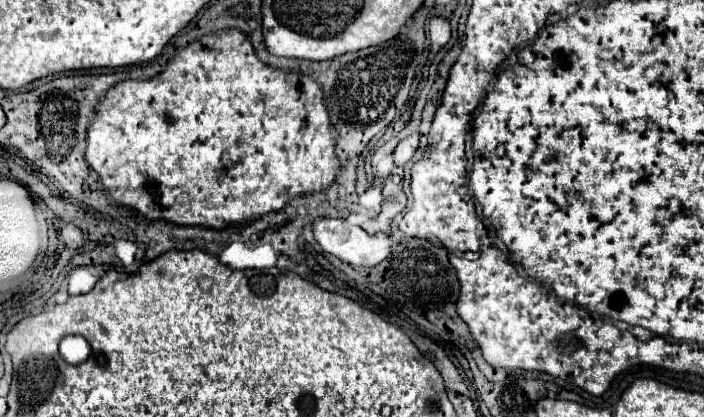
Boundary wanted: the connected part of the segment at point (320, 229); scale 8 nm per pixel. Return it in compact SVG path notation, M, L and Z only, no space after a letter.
M320 220L314 224L314 236L320 242L322 250L334 254L336 258L340 258L342 262L350 264L350 266L378 266L382 260L386 260L392 252L392 240L388 234L374 234L370 236L364 228L354 226L350 222L340 222L336 226L336 220Z

